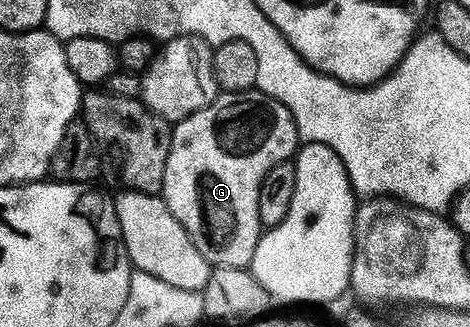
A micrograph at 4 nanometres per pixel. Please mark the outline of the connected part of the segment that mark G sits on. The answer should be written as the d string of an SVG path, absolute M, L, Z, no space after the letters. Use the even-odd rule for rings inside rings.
M255 88L243 90L242 92L238 92L235 96L228 96L225 97L225 99L225 102L223 102L223 100L213 102L212 105L202 108L190 116L186 116L180 122L172 126L170 156L166 156L166 176L164 177L162 197L164 203L170 208L170 212L174 212L178 224L182 224L182 228L186 228L190 240L194 240L194 248L198 248L198 252L202 252L202 256L206 256L206 260L213 267L229 266L230 268L243 270L251 267L254 248L258 244L262 233L262 227L258 220L258 188L262 184L266 172L270 172L270 168L274 168L274 164L289 161L289 159L295 155L298 149L298 135L296 125L288 109L278 100L266 96L261 90Z

